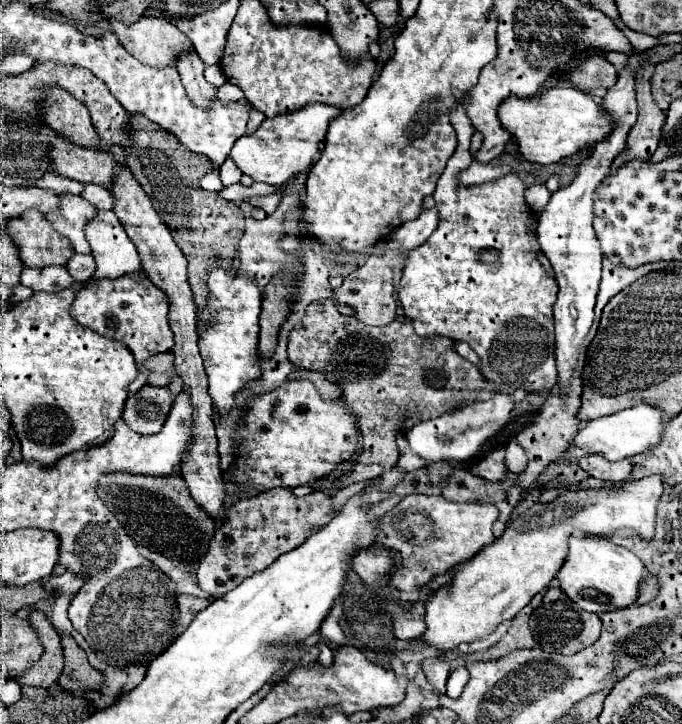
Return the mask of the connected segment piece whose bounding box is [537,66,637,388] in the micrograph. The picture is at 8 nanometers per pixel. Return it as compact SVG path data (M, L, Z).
M625 66L619 72L617 84L601 100L605 112L609 112L613 120L617 120L617 128L613 128L613 136L589 148L589 156L579 164L575 180L567 188L559 188L557 192L551 194L549 204L543 208L537 226L537 240L541 244L543 254L549 258L553 266L555 280L559 282L559 296L553 312L555 312L555 344L557 344L555 356L557 356L559 384L563 388L569 386L577 360L577 350L581 346L581 340L587 336L591 328L595 296L601 280L603 254L593 230L593 192L597 184L609 174L613 160L625 150L627 134L637 120L637 102L635 102L633 86L635 86L635 74Z

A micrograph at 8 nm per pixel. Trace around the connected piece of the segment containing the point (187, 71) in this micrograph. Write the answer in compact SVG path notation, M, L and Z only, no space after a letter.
M195 52L181 54L177 58L175 68L181 76L181 82L187 90L189 100L193 100L193 104L197 104L199 108L211 108L211 104L217 96L217 88L205 80L205 76L203 76L205 64L199 60L199 56Z

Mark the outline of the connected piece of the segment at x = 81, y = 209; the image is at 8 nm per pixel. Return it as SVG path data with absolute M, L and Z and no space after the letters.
M63 194L61 196L61 208L59 212L47 214L47 220L53 224L53 228L67 236L75 248L77 254L91 254L89 242L85 240L85 224L89 218L95 216L95 208L85 202L81 196Z

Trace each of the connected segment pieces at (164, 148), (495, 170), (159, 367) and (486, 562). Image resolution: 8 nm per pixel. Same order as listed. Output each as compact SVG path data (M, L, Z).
M131 116L129 128L133 144L125 148L127 166L141 188L147 192L147 196L153 200L157 214L161 216L161 220L165 220L165 226L215 232L215 236L221 238L221 244L215 244L217 260L231 264L237 254L239 238L243 236L245 220L239 206L223 200L217 192L205 192L203 188L199 188L199 178L209 172L213 164L207 160L207 156L189 152L173 134L165 132L159 124L153 124L145 116Z
M471 162L471 166L461 172L459 176L459 182L463 186L473 186L473 184L483 184L483 182L491 182L491 180L497 180L499 176L505 176L513 172L511 166L507 164L501 164L501 166L493 166L493 164L479 164L479 162Z
M163 352L159 356L151 356L149 360L145 360L143 366L149 370L147 384L151 384L151 386L165 386L165 384L169 384L169 380L173 376L177 376L175 370L173 370L173 358L175 356L171 352Z
M647 476L627 482L621 488L565 492L549 504L535 504L525 514L511 520L507 530L495 538L491 546L481 548L475 558L453 566L453 584L449 584L449 588L439 588L433 596L425 598L427 630L419 642L449 652L461 642L469 644L485 638L501 622L515 618L535 594L549 586L563 566L569 536L607 538L619 528L631 528L643 540L651 540L661 494L661 476Z

